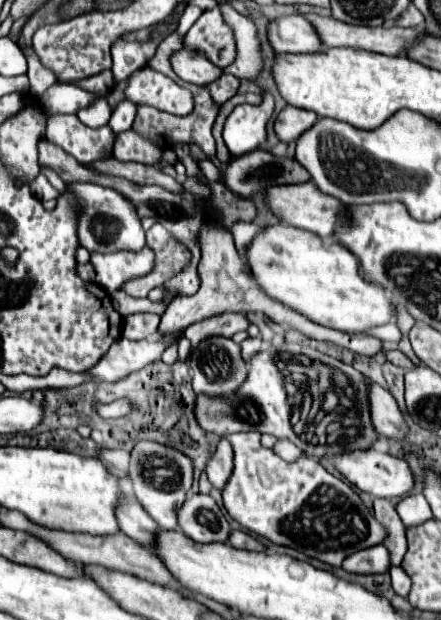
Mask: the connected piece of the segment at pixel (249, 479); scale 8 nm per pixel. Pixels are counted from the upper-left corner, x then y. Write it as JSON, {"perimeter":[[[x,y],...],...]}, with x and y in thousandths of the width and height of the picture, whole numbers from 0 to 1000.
{"perimeter":[[[528,698],[515,702],[515,711],[528,721],[528,763],[506,789],[506,815],[560,856],[678,885],[755,915],[773,915],[773,905],[800,889],[873,873],[878,853],[841,831],[814,798],[710,737],[651,747],[592,718],[592,698]]]}

